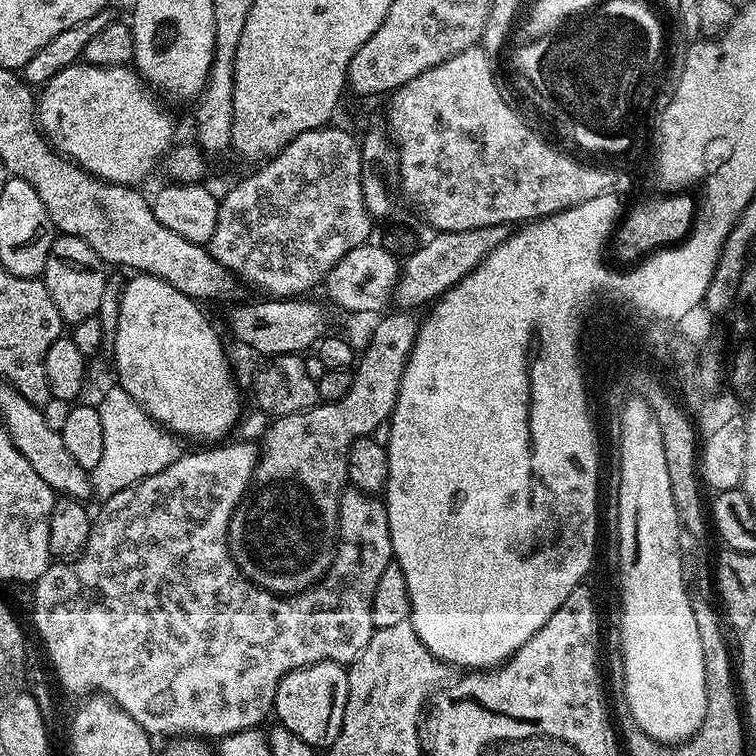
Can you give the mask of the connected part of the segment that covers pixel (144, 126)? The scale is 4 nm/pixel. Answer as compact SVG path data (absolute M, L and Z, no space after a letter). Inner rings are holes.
M77 62L66 66L58 74L54 74L54 78L50 78L43 84L38 92L38 123L41 132L44 134L44 139L67 160L72 160L79 168L84 168L92 176L97 176L99 180L107 180L109 184L125 184L127 186L140 186L140 183L151 174L152 171L157 171L158 165L168 155L173 147L174 139L172 140L172 116L164 109L165 101L149 85L145 84L139 72L131 67L123 68L103 68L102 66L94 66L93 64L85 64Z

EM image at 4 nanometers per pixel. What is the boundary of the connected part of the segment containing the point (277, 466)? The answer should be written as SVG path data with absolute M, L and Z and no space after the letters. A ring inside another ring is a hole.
M392 310L377 319L381 320L373 326L364 352L362 348L359 353L358 363L352 372L350 390L346 390L342 398L318 402L310 410L278 416L269 423L258 448L252 483L234 510L228 527L228 553L251 584L257 584L278 596L294 596L312 587L328 572L336 557L338 506L348 479L348 451L354 441L361 440L363 436L372 436L375 428L383 429L391 417L402 374L416 341L418 320L412 316L415 315L408 310Z

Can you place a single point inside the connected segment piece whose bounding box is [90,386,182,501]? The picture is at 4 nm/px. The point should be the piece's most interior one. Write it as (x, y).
(134, 445)

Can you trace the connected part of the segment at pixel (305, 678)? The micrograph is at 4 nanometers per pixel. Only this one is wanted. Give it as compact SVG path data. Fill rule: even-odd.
M327 660L311 664L305 668L295 668L286 678L278 682L276 691L276 706L274 716L279 723L286 726L286 730L294 730L302 742L306 742L311 748L327 750L331 748L334 738L342 730L342 718L346 714L346 694L348 693L348 668L343 664L335 664Z

